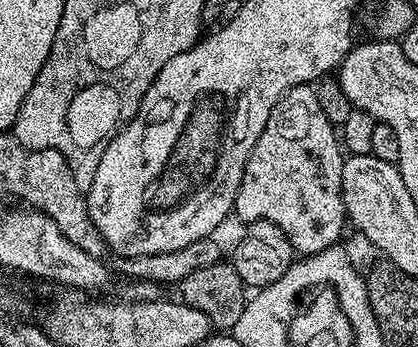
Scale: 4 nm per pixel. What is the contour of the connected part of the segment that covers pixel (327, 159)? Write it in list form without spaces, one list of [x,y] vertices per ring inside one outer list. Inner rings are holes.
[[[302,85],[300,87],[293,87],[289,90],[288,95],[284,99],[280,99],[275,105],[275,109],[267,120],[266,128],[263,133],[258,137],[261,141],[261,147],[254,147],[252,151],[251,161],[246,164],[245,171],[242,173],[242,183],[238,186],[238,193],[234,199],[232,210],[237,213],[238,217],[245,223],[261,223],[266,219],[270,223],[270,228],[281,231],[293,247],[294,252],[298,256],[304,257],[307,255],[314,255],[323,249],[334,246],[338,242],[337,239],[341,235],[341,230],[346,230],[347,220],[345,217],[345,206],[341,200],[341,165],[343,162],[343,147],[339,142],[338,132],[335,127],[329,123],[327,116],[323,113],[323,109],[319,107],[319,101],[316,99],[314,92],[308,86]]]

